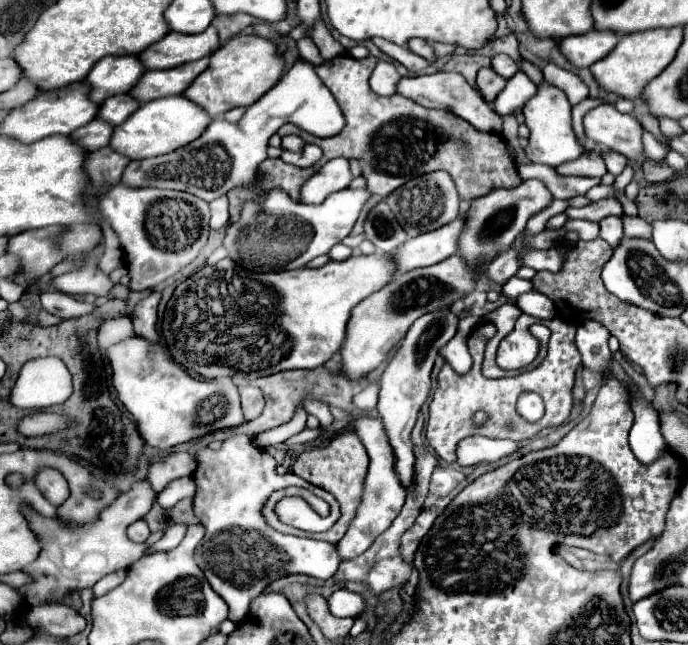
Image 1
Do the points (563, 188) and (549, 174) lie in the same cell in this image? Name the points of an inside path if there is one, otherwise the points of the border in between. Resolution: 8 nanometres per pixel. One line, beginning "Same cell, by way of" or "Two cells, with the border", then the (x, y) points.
Same cell, by way of (555, 182)

